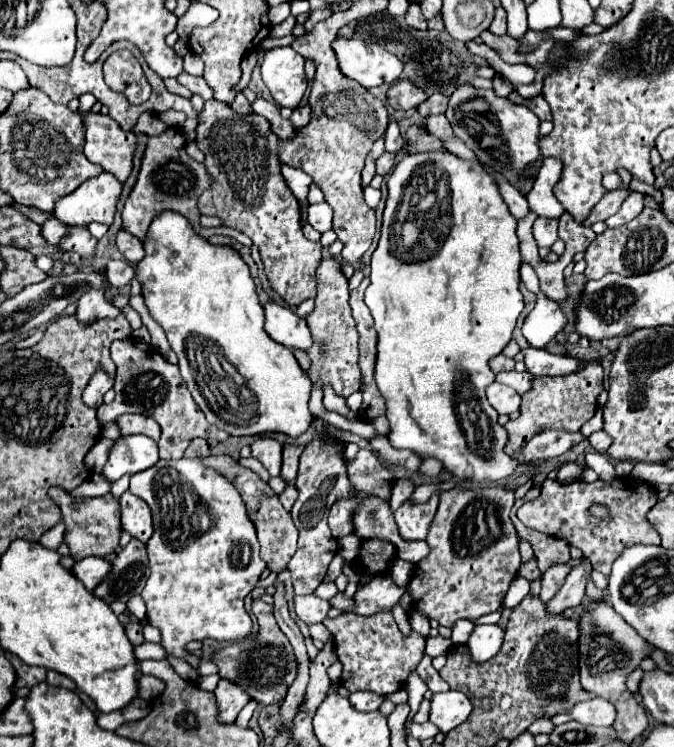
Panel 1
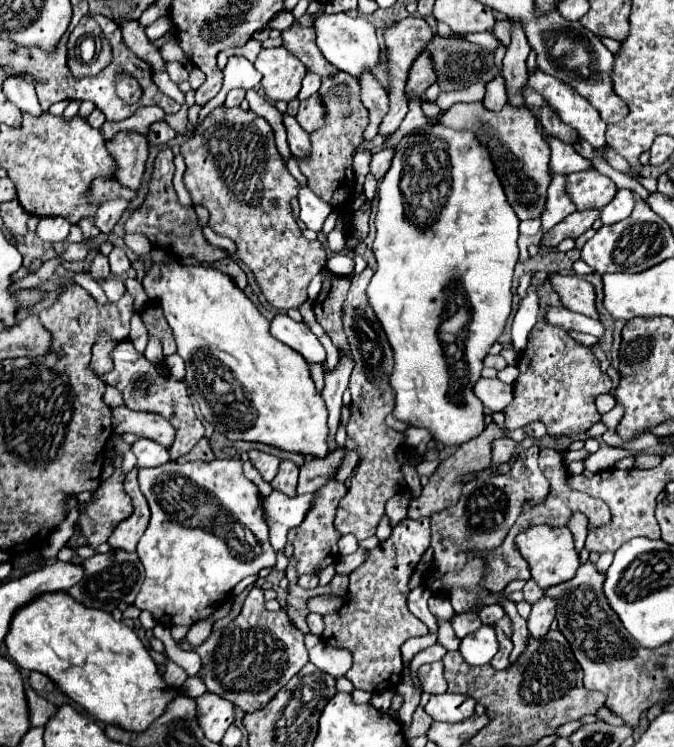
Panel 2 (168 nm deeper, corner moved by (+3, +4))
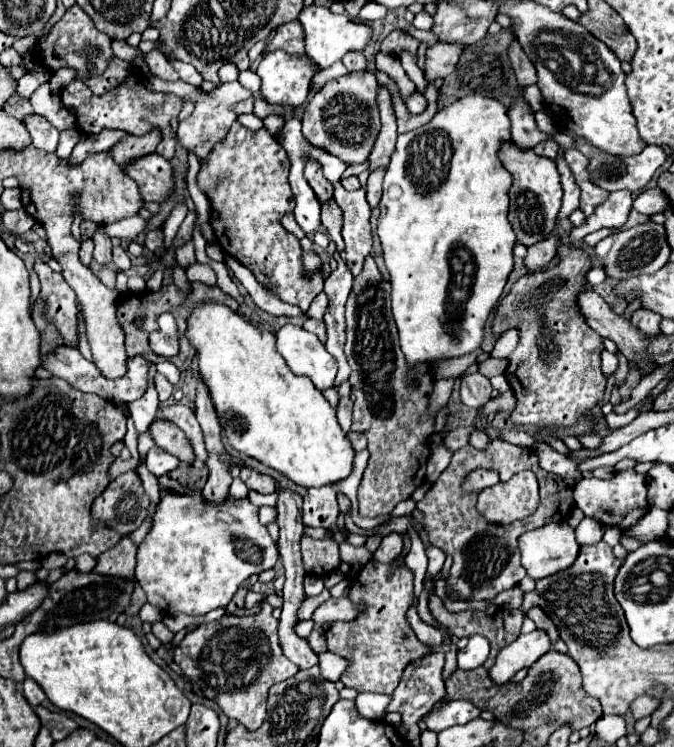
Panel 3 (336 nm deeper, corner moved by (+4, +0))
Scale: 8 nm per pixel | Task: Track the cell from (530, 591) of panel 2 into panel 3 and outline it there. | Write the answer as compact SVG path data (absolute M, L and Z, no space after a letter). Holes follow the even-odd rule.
M530 607L530 609L526 611L526 615L536 623L536 627L538 627L538 629L548 631L548 637L550 637L550 641L552 641L552 643L558 639L558 629L554 627L552 619L550 619L550 617L540 609L540 607Z

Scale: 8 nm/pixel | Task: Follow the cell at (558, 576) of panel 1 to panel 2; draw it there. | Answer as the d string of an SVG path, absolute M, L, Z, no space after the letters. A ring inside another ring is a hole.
M535 525L525 529L523 533L517 535L515 539L521 557L529 563L529 571L531 571L531 579L541 587L547 589L551 585L563 583L567 579L571 579L577 571L577 567L581 565L579 561L579 553L573 547L573 535L569 531L569 527L549 527L549 525Z

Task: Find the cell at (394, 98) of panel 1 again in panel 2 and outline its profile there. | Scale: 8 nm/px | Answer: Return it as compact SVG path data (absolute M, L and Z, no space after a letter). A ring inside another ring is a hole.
M423 51L411 71L409 71L409 81L407 81L407 97L413 97L413 95L423 95L425 89L429 85L433 85L437 81L437 73L433 73L433 59L429 59L429 51Z

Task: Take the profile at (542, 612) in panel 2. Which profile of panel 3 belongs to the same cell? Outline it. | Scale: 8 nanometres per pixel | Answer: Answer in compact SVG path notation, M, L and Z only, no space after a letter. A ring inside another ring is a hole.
M536 629L528 635L520 635L514 643L510 643L498 653L498 659L488 673L494 683L508 683L516 671L520 671L522 667L530 667L548 649L550 639L546 631Z

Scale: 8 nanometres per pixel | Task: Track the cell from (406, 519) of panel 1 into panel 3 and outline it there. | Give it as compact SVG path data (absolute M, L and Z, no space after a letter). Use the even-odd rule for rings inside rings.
M372 557L356 575L348 597L362 605L364 611L352 621L334 621L326 631L328 651L350 661L350 667L340 679L346 687L356 689L358 693L392 693L398 687L406 665L426 653L426 647L416 639L406 619L406 611L412 605L412 579L412 571L400 557L390 563L380 563Z

